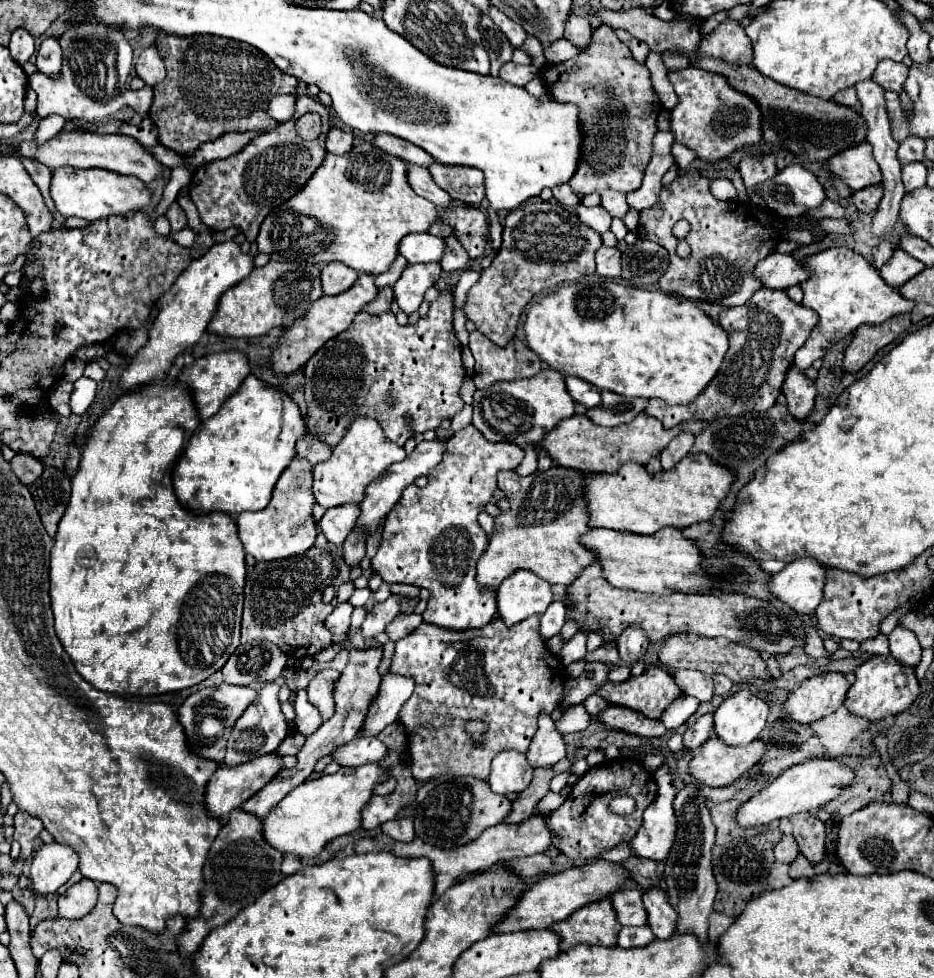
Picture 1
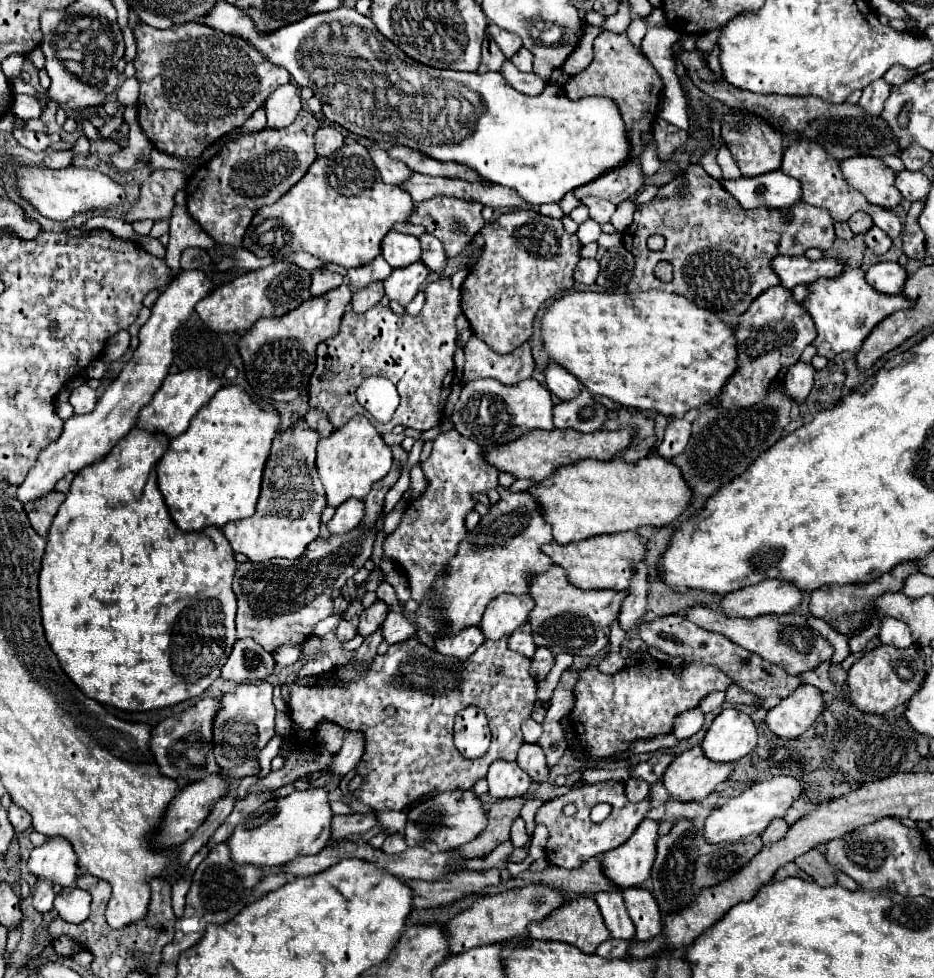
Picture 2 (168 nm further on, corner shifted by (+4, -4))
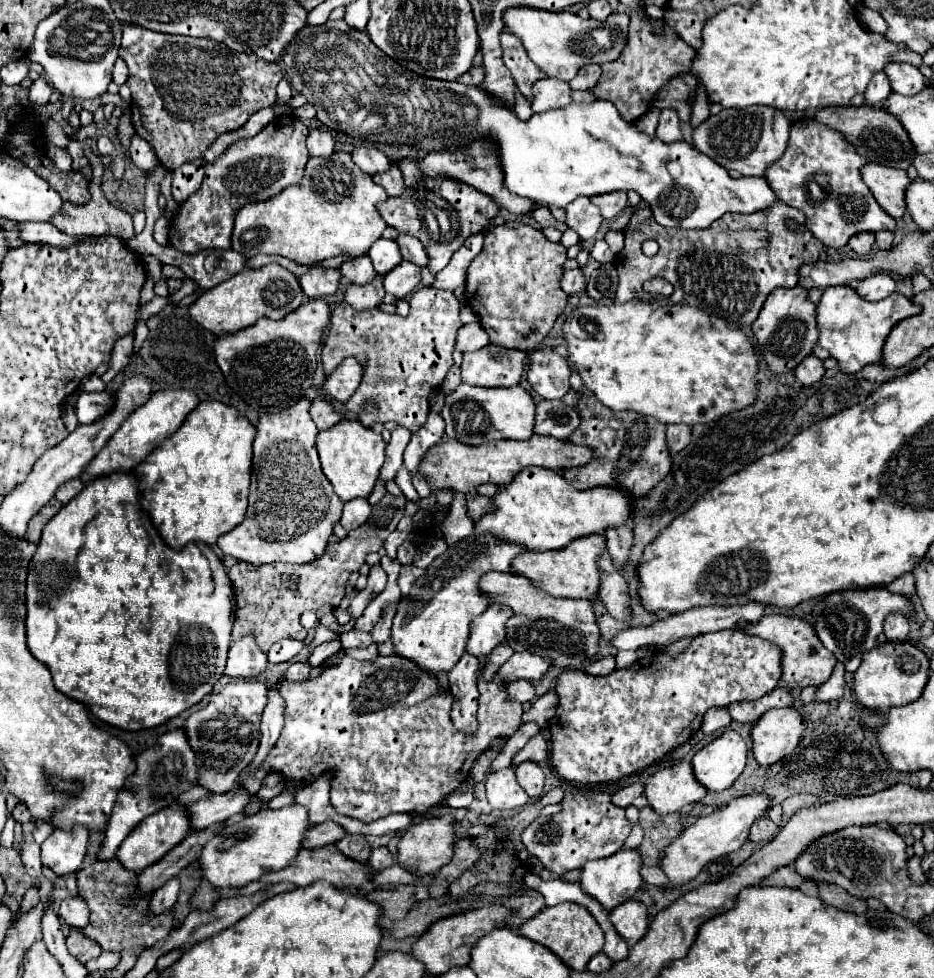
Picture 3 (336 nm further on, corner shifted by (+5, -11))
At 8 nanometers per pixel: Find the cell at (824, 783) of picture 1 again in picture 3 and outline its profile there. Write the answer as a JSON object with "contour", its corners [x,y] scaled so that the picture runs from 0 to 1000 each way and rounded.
{"contour":[[[821,813],[791,815],[791,817],[785,817],[783,821],[778,821],[776,825],[768,827],[759,835],[751,835],[742,844],[738,844],[736,848],[731,848],[729,854],[723,856],[710,868],[710,876],[706,878],[706,887],[710,889],[710,893],[716,899],[716,903],[714,903],[712,909],[731,907],[742,897],[746,897],[746,893],[751,891],[751,887],[757,880],[761,880],[766,876],[772,876],[776,872],[789,870],[800,860],[802,846],[806,844],[806,839],[810,839],[817,833],[821,833],[821,823],[823,823],[823,815]]]}

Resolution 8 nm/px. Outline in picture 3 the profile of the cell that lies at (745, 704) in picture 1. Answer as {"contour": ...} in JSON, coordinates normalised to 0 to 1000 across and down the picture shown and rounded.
{"contour":[[[776,747],[761,762],[742,772],[742,792],[759,811],[772,811],[796,790],[800,768],[791,749]]]}

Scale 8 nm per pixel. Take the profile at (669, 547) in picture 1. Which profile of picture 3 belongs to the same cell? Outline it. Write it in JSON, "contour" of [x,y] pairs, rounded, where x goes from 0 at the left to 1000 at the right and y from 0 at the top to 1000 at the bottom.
{"contour":[[[643,547],[620,549],[618,553],[611,553],[605,561],[556,565],[547,576],[547,586],[564,590],[575,602],[579,602],[592,610],[631,612],[631,610],[639,610],[639,604],[641,604],[639,570],[646,563],[648,563],[648,549],[643,549]]]}

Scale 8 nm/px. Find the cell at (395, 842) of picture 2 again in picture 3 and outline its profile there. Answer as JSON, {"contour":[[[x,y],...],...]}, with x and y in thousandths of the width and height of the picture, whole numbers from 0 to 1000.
{"contour":[[[404,866],[397,870],[397,876],[393,880],[393,884],[399,889],[399,891],[408,891],[408,889],[414,889],[421,884],[421,876],[416,872],[414,866]]]}

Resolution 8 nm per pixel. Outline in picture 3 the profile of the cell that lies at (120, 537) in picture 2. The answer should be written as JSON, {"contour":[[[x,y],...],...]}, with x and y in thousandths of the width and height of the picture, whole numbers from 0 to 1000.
{"contour":[[[121,484],[119,488],[110,488],[93,494],[91,500],[82,508],[78,508],[61,525],[61,529],[52,533],[52,537],[48,537],[44,545],[44,553],[40,555],[40,563],[31,574],[29,600],[27,600],[27,615],[29,615],[27,649],[35,672],[52,682],[61,707],[70,709],[80,717],[87,717],[106,737],[112,737],[132,747],[149,747],[149,745],[162,745],[162,743],[175,741],[177,737],[185,735],[187,731],[196,729],[198,725],[213,719],[219,711],[224,711],[228,700],[239,690],[243,666],[247,657],[247,641],[249,641],[247,598],[243,596],[230,602],[224,574],[209,555],[198,557],[194,563],[185,563],[172,553],[172,549],[164,541],[157,525],[149,514],[147,496],[149,492],[142,484]]]}

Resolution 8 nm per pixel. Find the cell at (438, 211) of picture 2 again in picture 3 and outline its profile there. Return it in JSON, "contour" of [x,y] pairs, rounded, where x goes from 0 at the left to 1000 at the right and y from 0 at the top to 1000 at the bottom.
{"contour":[[[431,161],[421,167],[431,177],[434,197],[429,201],[416,201],[414,206],[406,208],[404,216],[416,232],[423,232],[427,238],[446,242],[457,255],[457,275],[461,279],[470,279],[474,273],[479,273],[483,261],[502,240],[511,238],[517,230],[521,230],[524,224],[532,222],[534,210],[519,197],[483,181],[455,181],[446,173],[446,163],[442,161]]]}

